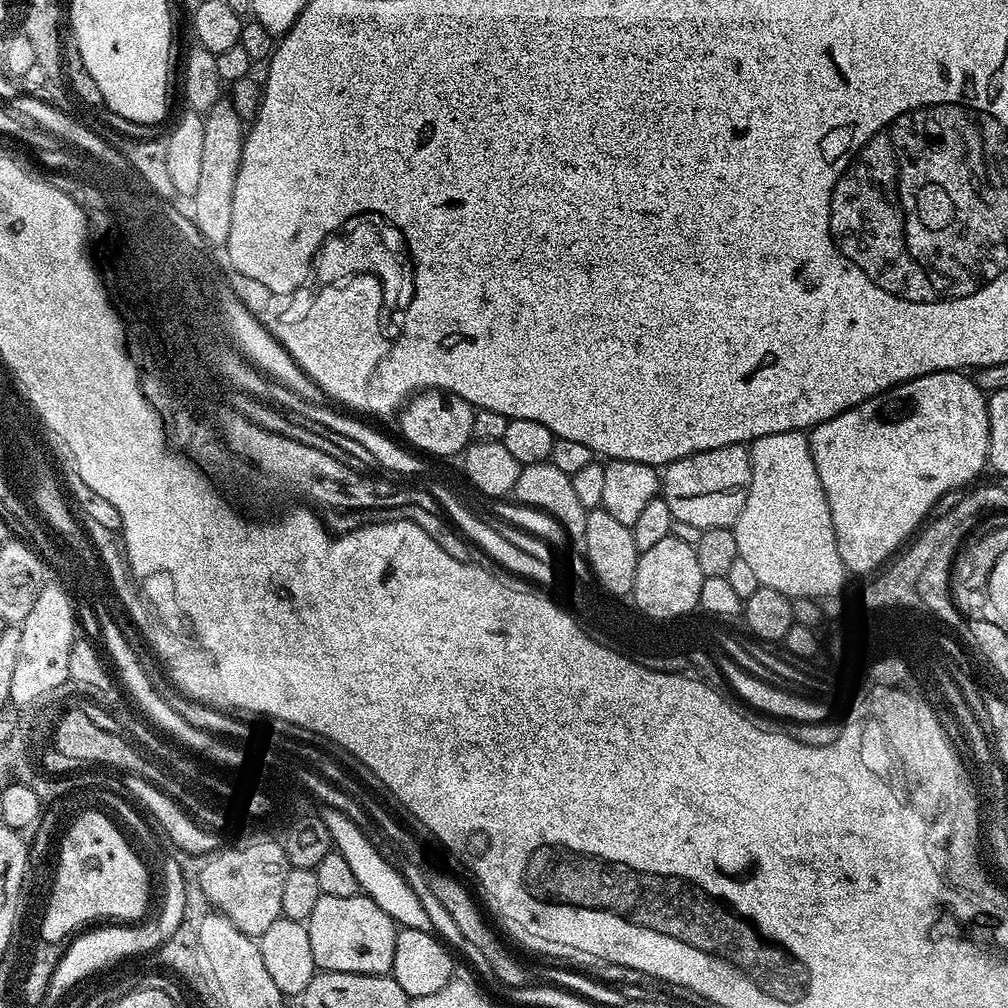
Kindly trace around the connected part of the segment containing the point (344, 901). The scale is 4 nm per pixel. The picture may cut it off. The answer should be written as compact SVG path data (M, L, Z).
M363 894L350 898L320 896L314 914L306 922L310 950L317 969L382 976L391 973L398 925L371 898Z

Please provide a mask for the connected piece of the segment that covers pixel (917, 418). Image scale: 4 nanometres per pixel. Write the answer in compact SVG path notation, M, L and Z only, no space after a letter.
M963 371L931 372L925 376L908 380L904 384L896 384L892 388L887 388L885 392L879 392L877 396L871 396L866 402L862 402L826 422L817 424L815 428L811 429L810 439L812 441L814 466L818 470L818 478L822 478L822 490L826 490L826 502L830 502L830 514L834 518L834 538L838 538L838 554L842 554L842 562L849 573L870 572L868 574L872 574L881 566L887 565L913 539L917 529L929 519L928 511L951 488L961 487L960 489L963 489L965 486L971 485L973 483L971 480L983 468L986 468L988 464L988 443L990 442L988 396L977 386L975 379Z

